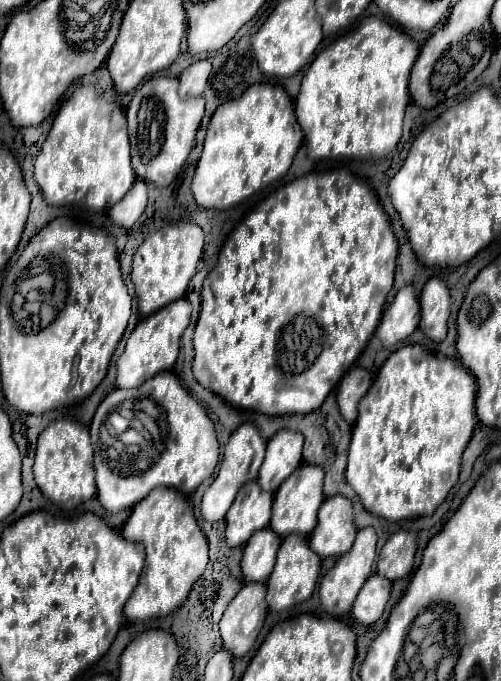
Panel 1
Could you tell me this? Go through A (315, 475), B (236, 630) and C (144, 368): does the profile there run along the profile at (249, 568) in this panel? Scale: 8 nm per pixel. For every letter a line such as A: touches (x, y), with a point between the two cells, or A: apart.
A: touches (274, 532)
B: touches (255, 581)
C: apart

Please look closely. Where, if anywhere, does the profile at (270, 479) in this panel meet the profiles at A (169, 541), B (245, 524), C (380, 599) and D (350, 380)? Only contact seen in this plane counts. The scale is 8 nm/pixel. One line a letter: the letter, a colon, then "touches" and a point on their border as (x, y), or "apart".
A: apart
B: touches (262, 488)
C: apart
D: apart

